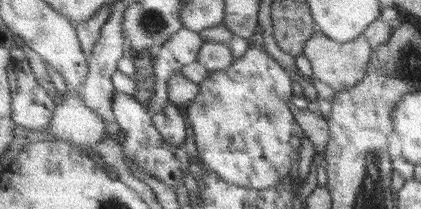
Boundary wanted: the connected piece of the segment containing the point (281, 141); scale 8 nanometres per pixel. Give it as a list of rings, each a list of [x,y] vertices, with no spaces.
[[[250,46],[246,55],[237,59],[233,66],[230,66],[225,70],[210,71],[208,77],[200,83],[200,87],[201,92],[199,93],[199,96],[187,109],[192,127],[194,129],[194,136],[202,164],[212,168],[215,172],[218,172],[223,180],[226,180],[231,184],[238,184],[239,186],[246,186],[247,188],[256,188],[257,190],[265,190],[266,188],[279,186],[282,183],[282,180],[293,172],[295,164],[301,160],[303,138],[306,136],[304,128],[301,127],[300,123],[297,121],[295,114],[296,110],[291,103],[291,100],[293,100],[297,94],[294,89],[294,80],[292,79],[290,72],[283,68],[283,66],[281,66],[275,58],[271,58],[265,50],[259,50],[259,48],[253,48]]]

